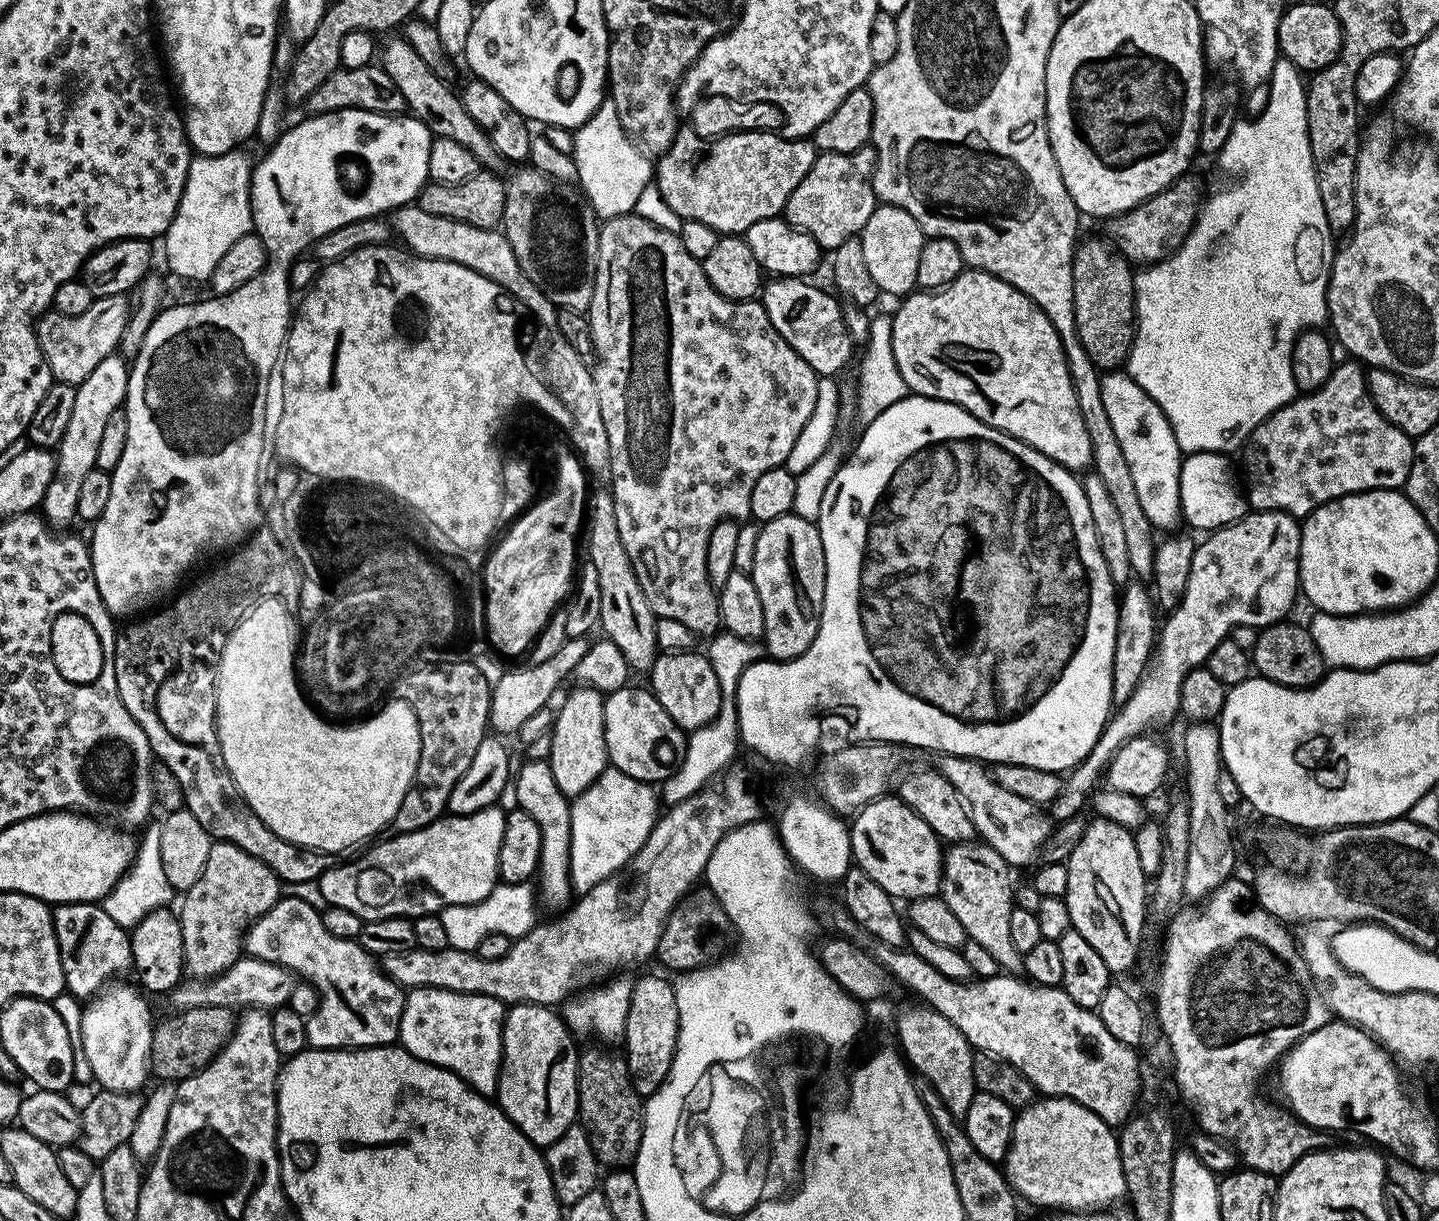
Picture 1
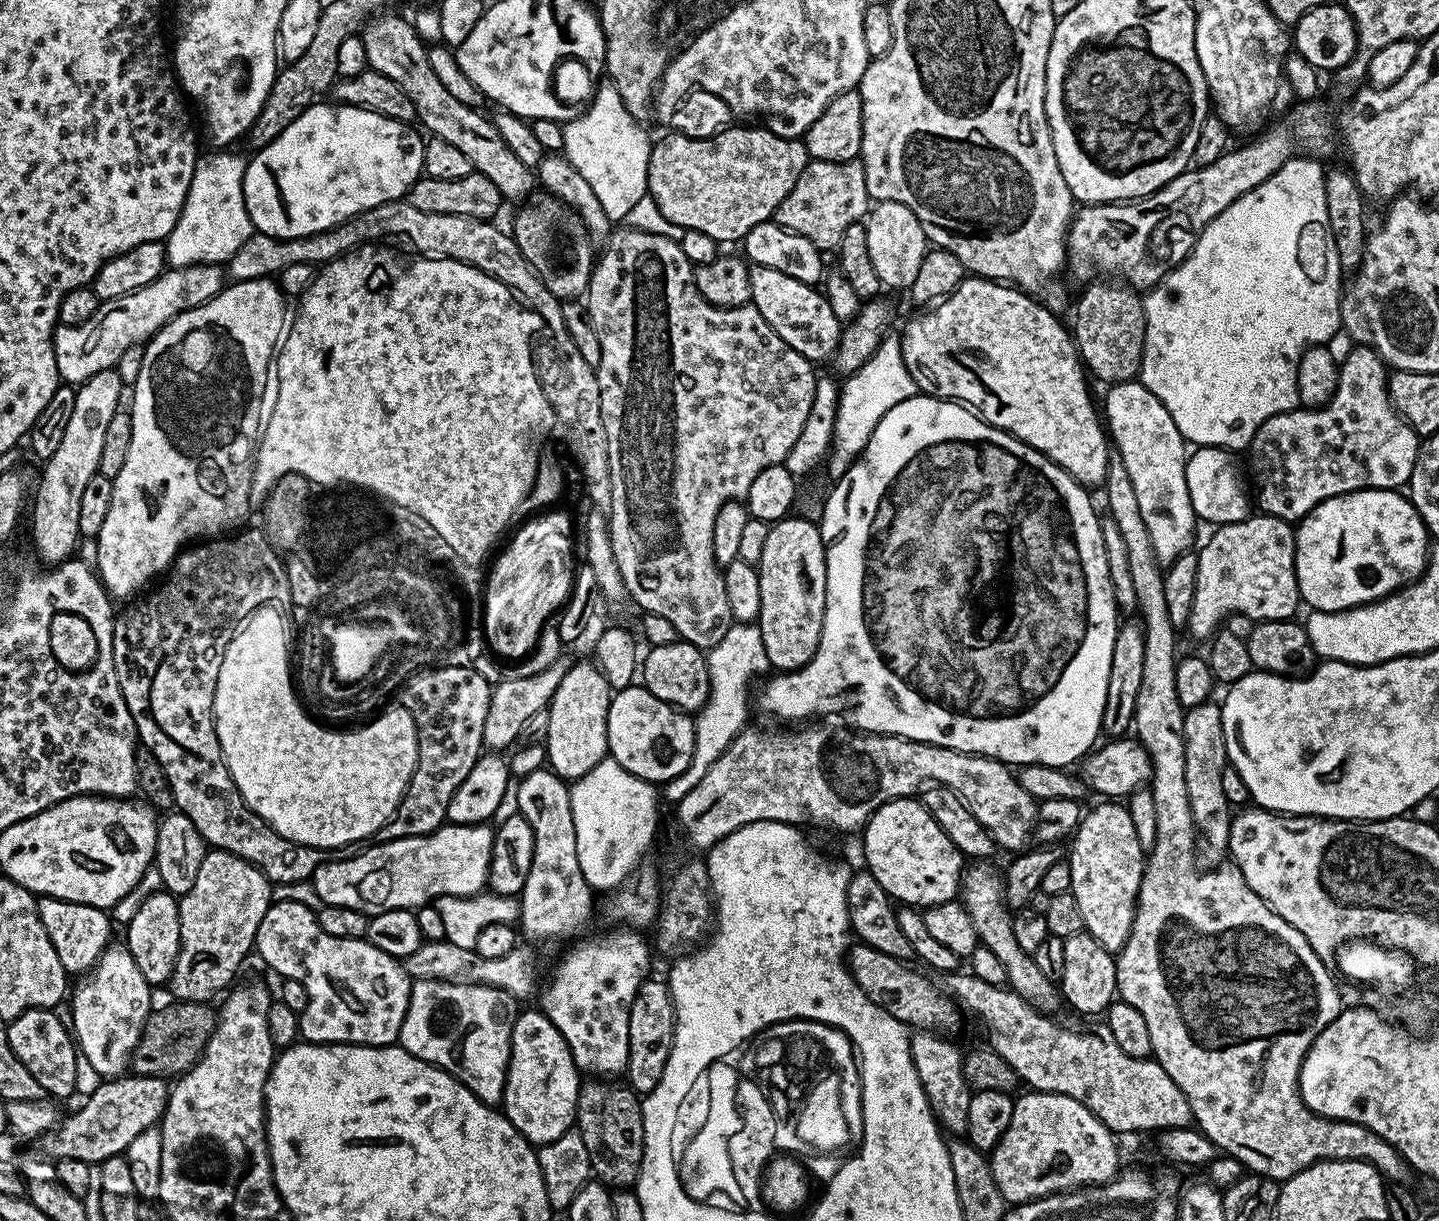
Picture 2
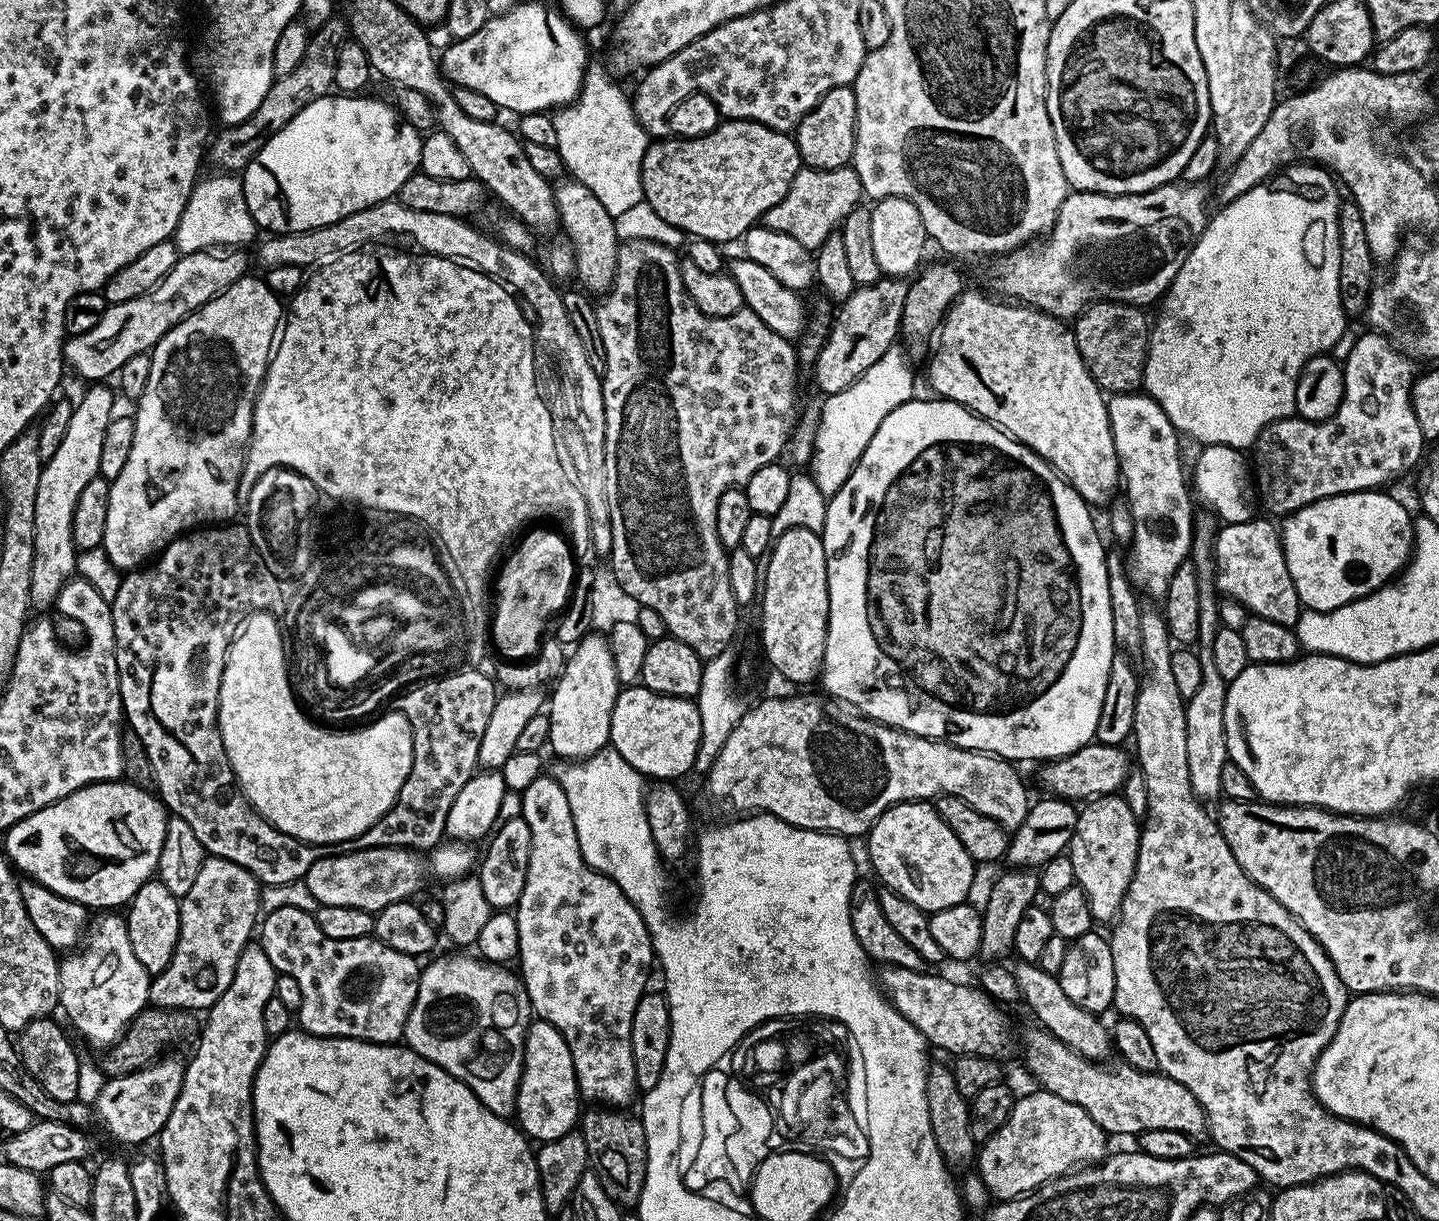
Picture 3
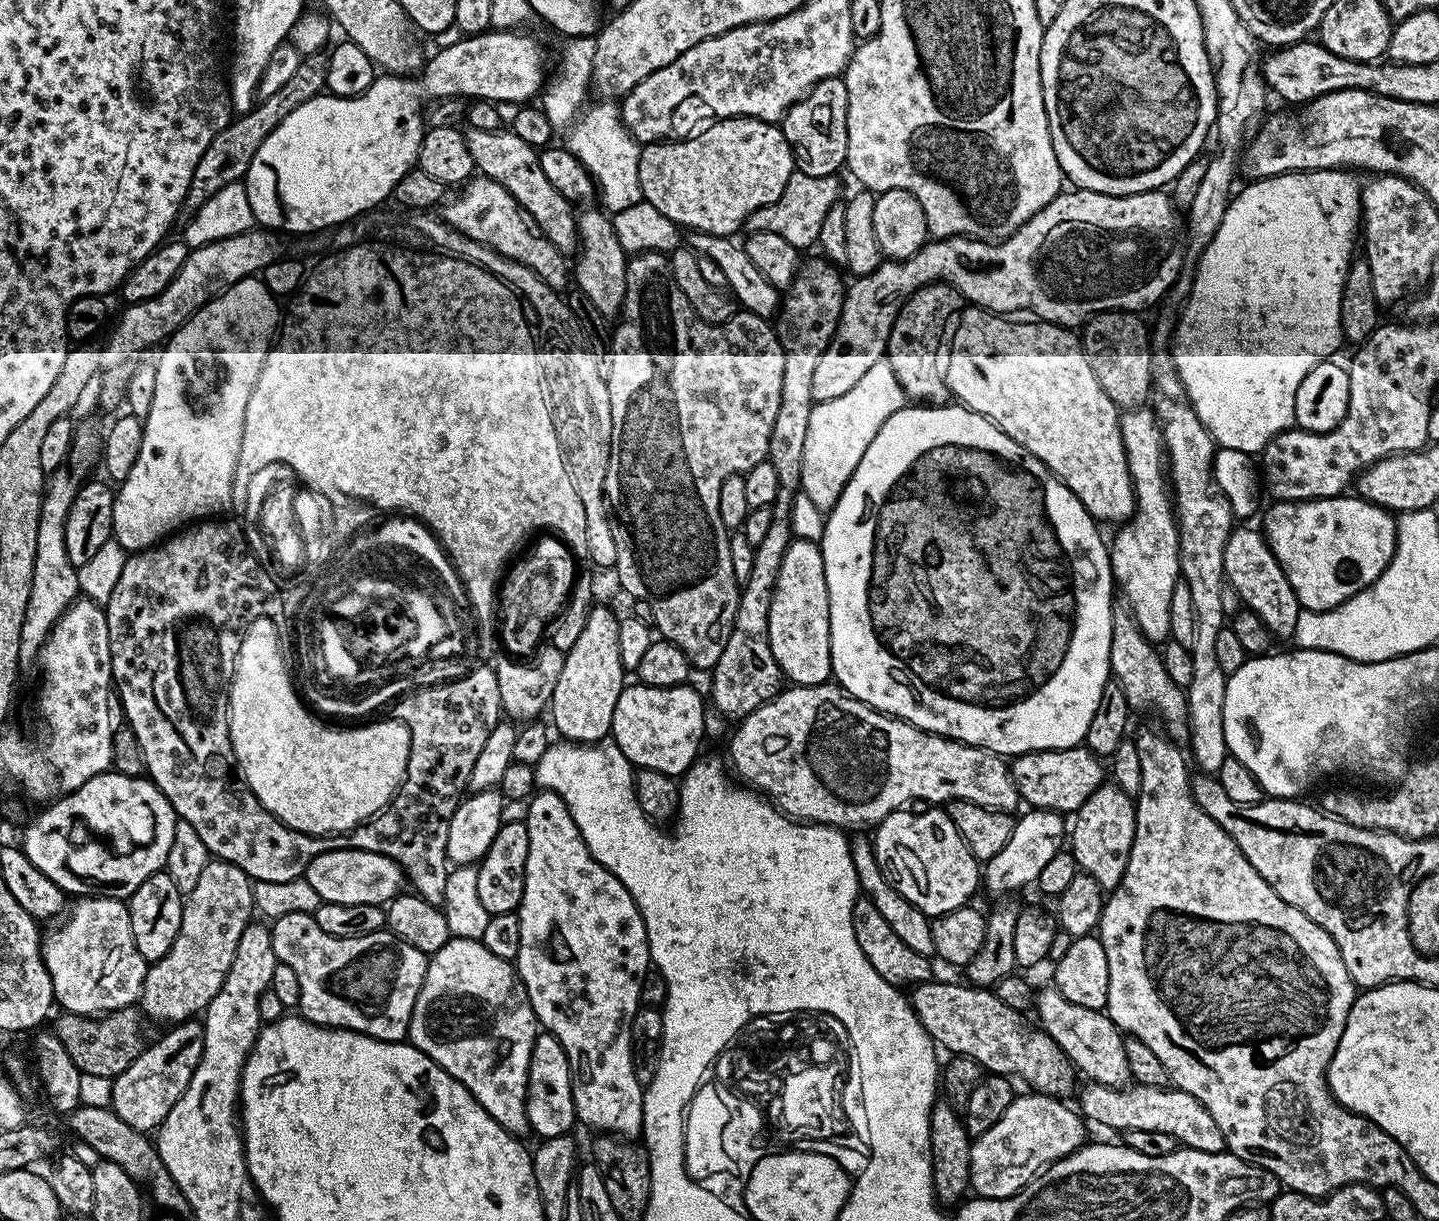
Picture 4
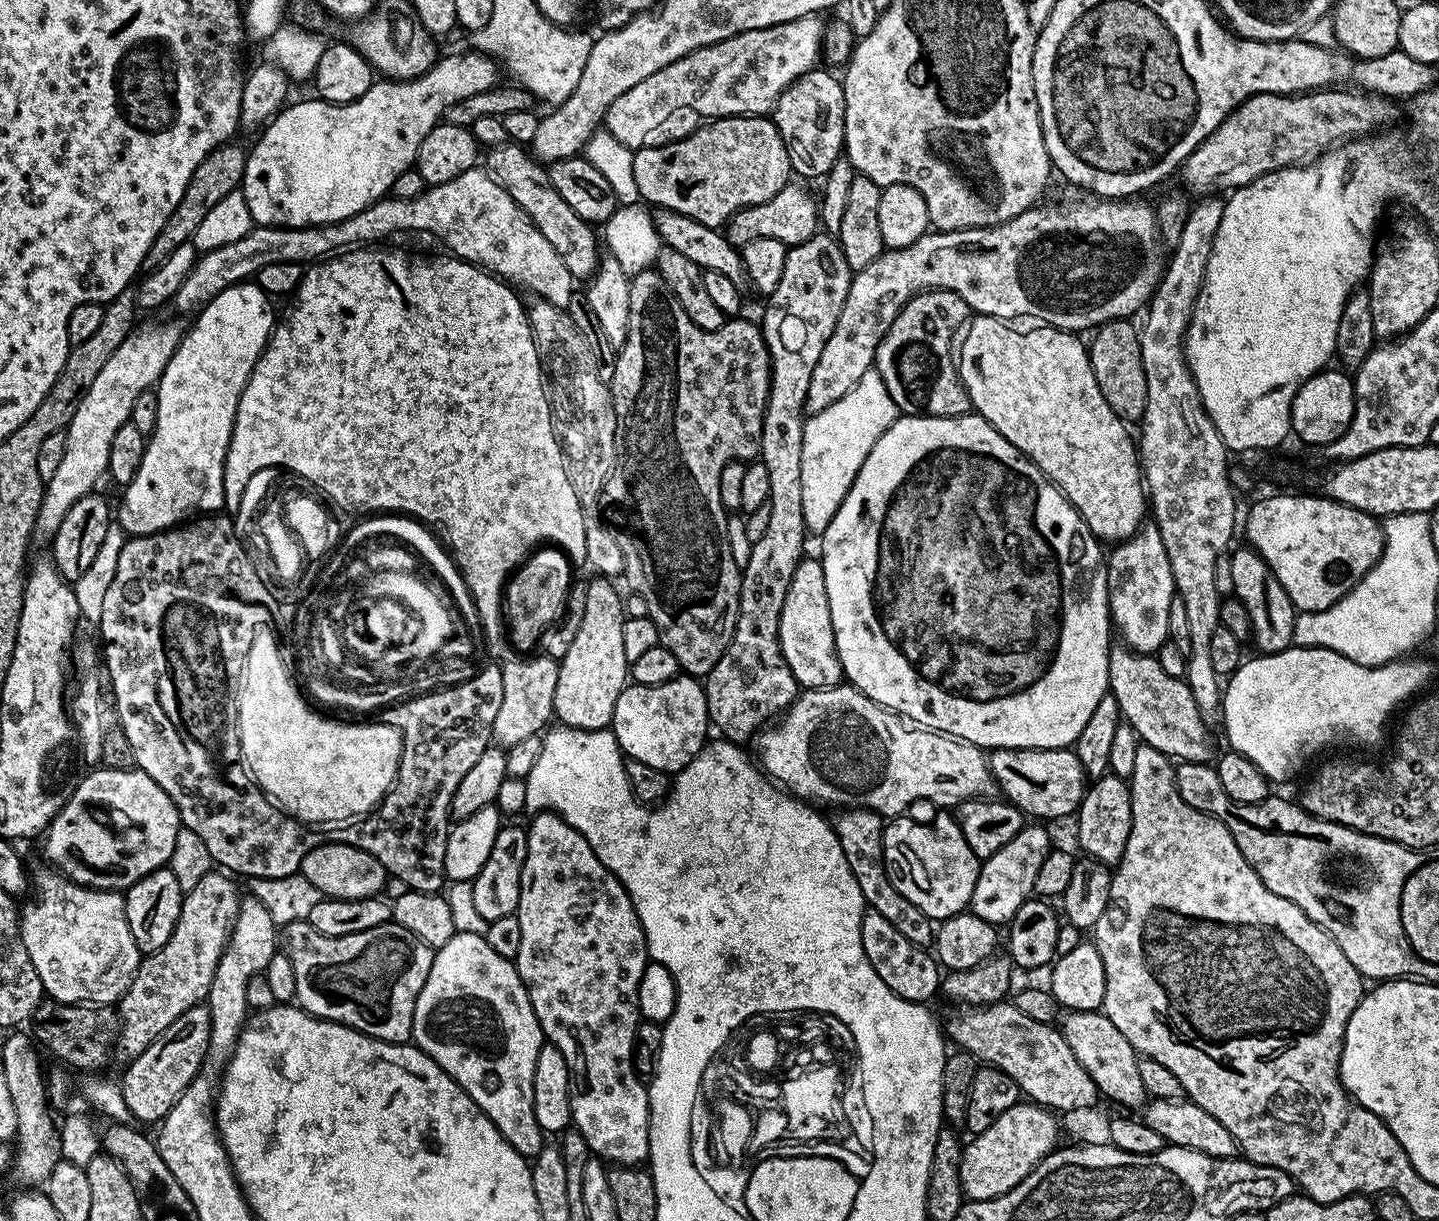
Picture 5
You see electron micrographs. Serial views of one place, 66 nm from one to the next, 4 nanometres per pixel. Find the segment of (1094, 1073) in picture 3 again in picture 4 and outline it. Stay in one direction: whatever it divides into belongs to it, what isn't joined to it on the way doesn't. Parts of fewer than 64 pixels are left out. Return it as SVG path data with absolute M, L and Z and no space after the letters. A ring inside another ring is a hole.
M1089 1083L1087 1087L1080 1096L1080 1104L1078 1103L1085 1121L1093 1120L1104 1128L1117 1128L1117 1133L1120 1134L1128 1130L1162 1130L1162 1134L1170 1134L1185 1148L1203 1152L1225 1151L1222 1130L1218 1130L1218 1122L1210 1118L1210 1110L1206 1110L1198 1098L1181 1092L1175 1086L1151 1088L1136 1084L1107 1088L1101 1084Z

